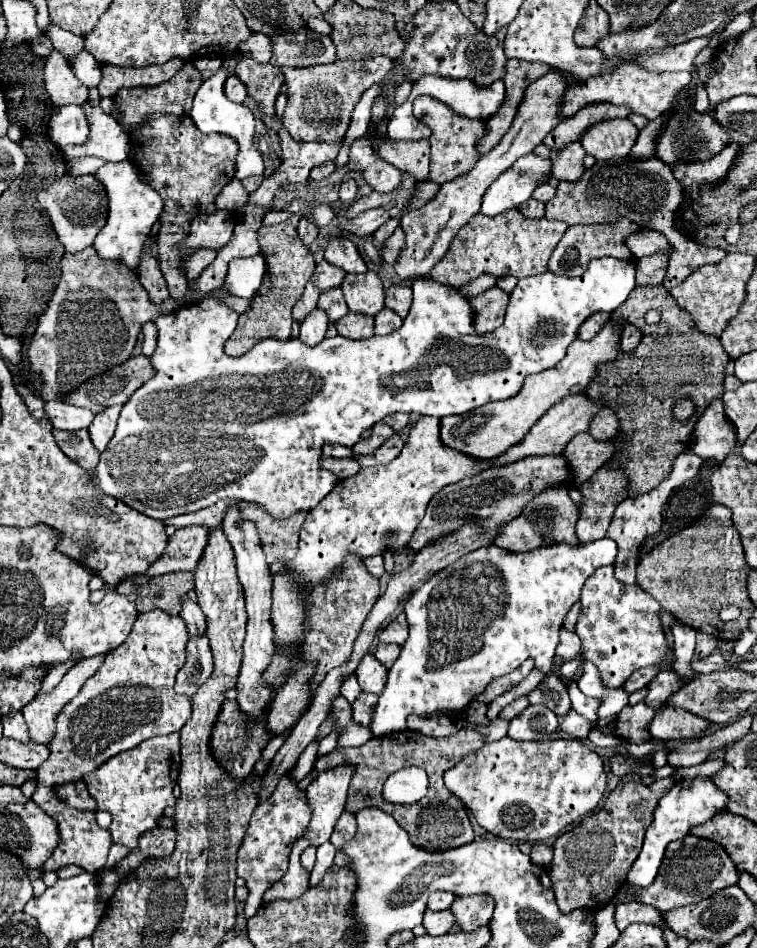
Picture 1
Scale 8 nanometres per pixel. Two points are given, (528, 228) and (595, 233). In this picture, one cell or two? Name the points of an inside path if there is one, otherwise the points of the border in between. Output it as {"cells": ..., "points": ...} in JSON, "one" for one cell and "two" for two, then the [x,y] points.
{"cells":"two","points":[[547,271],[549,259],[551,258],[552,252],[560,243],[560,240],[562,240],[564,234],[566,233],[566,230],[568,230],[570,225]]}

